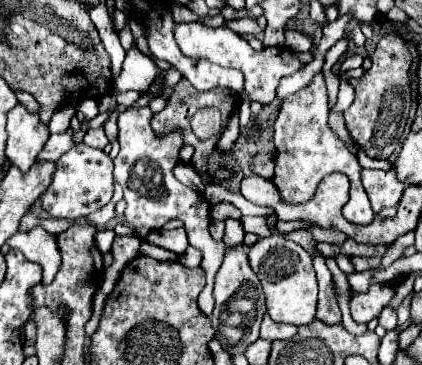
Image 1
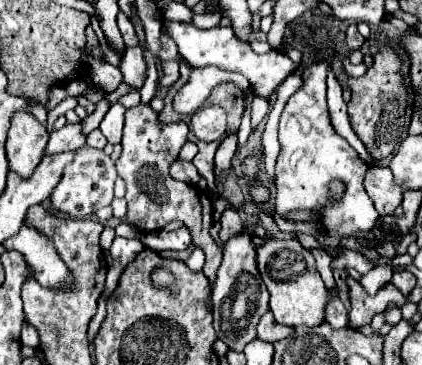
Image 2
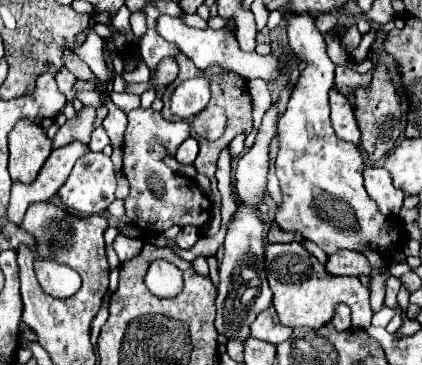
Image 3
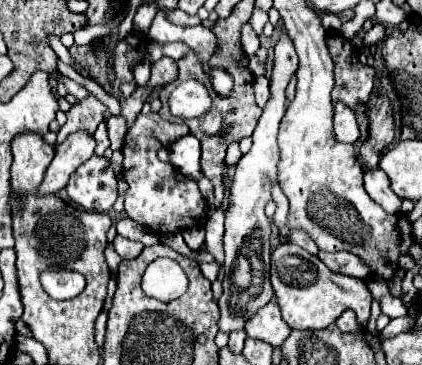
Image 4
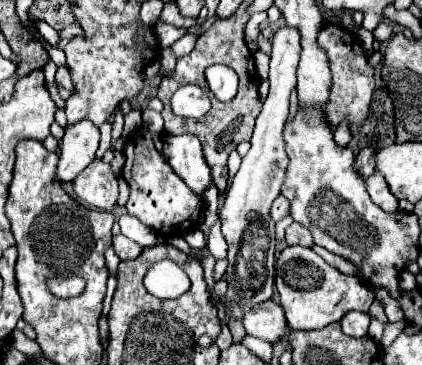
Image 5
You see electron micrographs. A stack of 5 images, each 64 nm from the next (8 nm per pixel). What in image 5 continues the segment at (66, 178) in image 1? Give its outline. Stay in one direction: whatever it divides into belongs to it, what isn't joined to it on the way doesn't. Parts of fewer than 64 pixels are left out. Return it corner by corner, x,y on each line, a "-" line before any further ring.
94,160
74,178
74,190
80,200
96,210
112,210
118,200
118,180
110,164

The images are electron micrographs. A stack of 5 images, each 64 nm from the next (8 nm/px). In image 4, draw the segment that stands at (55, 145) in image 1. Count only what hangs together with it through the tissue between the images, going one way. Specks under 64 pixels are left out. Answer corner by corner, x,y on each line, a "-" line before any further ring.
88,94
84,100
78,100
76,104
72,104
72,108
66,112
68,122
58,132
58,144
64,142
64,138
70,132
76,132
76,130
94,132
98,124
104,120
104,112
106,112
106,106
100,100
96,100
94,94

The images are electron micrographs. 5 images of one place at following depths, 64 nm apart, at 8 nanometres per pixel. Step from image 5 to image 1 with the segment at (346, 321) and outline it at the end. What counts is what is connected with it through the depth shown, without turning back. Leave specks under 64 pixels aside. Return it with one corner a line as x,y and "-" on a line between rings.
316,252
314,254
314,270
318,276
318,286
320,286
320,294
318,294
318,312
316,318
326,322
326,324
340,324
342,322
342,312
334,294
334,282
332,282
332,274
326,266
326,258

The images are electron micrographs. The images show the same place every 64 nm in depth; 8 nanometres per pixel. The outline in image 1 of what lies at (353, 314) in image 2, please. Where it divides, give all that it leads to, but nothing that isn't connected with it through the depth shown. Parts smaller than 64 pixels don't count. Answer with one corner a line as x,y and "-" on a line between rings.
372,284
366,294
354,292
350,310
352,318
358,324
368,324
372,318
376,318
386,304
396,296
396,290
392,284

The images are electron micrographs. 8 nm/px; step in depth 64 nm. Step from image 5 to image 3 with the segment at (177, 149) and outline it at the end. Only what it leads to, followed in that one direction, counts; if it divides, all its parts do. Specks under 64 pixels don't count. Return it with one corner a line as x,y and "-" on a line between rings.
196,138
184,140
184,142
180,144
180,148
176,150
176,154
174,154
174,158
176,158
180,164
184,164
184,166
192,166
194,160
196,160
196,156
198,156
198,140
196,140

